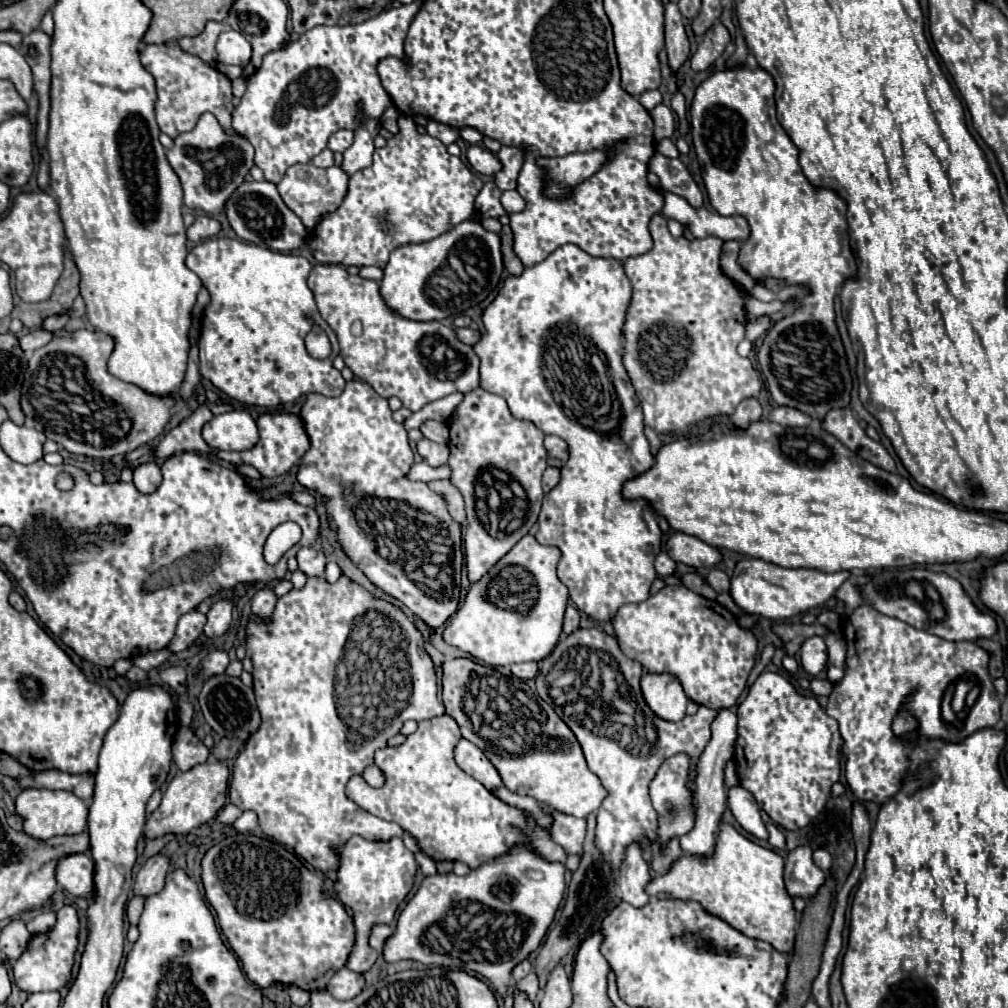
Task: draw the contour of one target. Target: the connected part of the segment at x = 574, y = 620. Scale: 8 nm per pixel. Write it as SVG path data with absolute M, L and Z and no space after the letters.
M568 606L566 608L566 618L564 618L564 634L570 634L570 632L574 632L576 628L578 628L578 624L580 624L580 614L578 614L578 610L576 610L576 606Z

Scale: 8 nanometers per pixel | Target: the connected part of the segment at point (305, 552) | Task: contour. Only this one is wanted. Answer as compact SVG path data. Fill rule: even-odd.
M302 548L296 558L298 558L298 570L302 570L306 576L324 576L326 568L324 552L314 548Z

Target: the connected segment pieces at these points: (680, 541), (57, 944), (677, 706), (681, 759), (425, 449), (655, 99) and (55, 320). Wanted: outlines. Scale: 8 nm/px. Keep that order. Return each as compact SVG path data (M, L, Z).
M674 532L668 538L666 552L670 554L670 558L674 562L682 562L682 564L692 566L692 568L716 566L722 560L722 554L714 546L702 542L696 536L684 534L684 532Z
M64 906L56 912L56 924L44 934L34 934L22 952L22 956L12 964L12 976L14 984L28 992L48 992L48 990L60 990L66 986L72 978L72 966L74 966L74 954L78 948L78 932L80 932L80 920L74 906Z
M644 674L642 682L642 696L650 710L658 714L662 720L680 722L686 716L688 696L684 694L682 686L676 678L668 674Z
M676 754L672 758L668 758L656 778L652 780L650 784L650 798L652 798L652 804L658 812L658 820L660 820L660 828L658 828L658 840L660 842L668 842L670 838L674 836L682 836L686 832L692 830L694 826L694 806L692 806L692 794L688 792L686 788L686 780L688 780L688 766L690 766L690 760L686 754Z
M422 438L418 442L418 454L424 458L426 464L430 464L432 468L436 466L444 466L446 460L448 460L448 446L446 444L436 444L428 438Z
M648 90L648 92L644 92L638 100L640 100L640 104L642 104L646 110L652 110L654 106L658 106L658 104L662 102L662 94L660 94L658 90Z
M62 314L62 316L50 316L50 318L44 320L44 328L46 328L48 332L56 332L56 330L64 328L66 322L68 322L68 316L66 316L66 314Z

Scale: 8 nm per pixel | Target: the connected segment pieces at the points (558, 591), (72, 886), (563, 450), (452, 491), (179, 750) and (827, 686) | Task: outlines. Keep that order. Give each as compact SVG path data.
M526 534L506 556L502 556L492 568L490 574L484 574L482 580L470 584L466 600L452 614L448 626L442 632L446 644L468 652L478 662L491 666L504 676L510 677L510 666L516 662L540 662L546 658L560 634L562 634L562 618L568 602L568 588L556 576L556 564L560 560L560 550L556 546L542 546L534 536Z
M72 854L58 862L58 886L78 898L94 898L94 858L90 854Z
M546 436L544 444L546 444L546 450L548 450L550 456L560 458L562 462L568 460L568 446L566 446L566 442L562 438L558 438L558 436Z
M440 480L440 482L430 482L432 490L436 494L442 494L444 500L448 502L448 512L450 516L460 522L460 524L466 524L466 512L464 512L464 498L462 494L450 484L450 480Z
M182 726L176 736L174 736L174 742L172 742L172 754L174 754L174 762L176 766L186 772L190 770L192 766L200 764L200 762L206 762L210 758L210 750L196 738L196 734Z
M814 678L814 680L810 682L810 690L812 690L814 696L828 696L830 690L832 690L832 684L830 684L828 680L818 680L818 678Z

